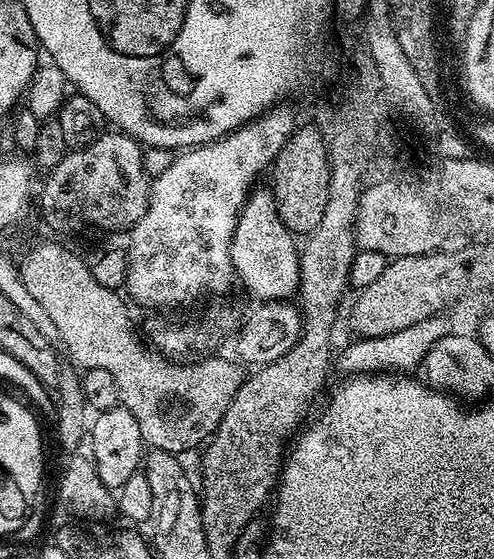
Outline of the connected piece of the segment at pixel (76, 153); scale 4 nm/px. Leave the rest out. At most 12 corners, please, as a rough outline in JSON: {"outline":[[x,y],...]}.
{"outline":[[103,132],[47,171],[60,234],[131,231],[148,207],[144,150]]}

